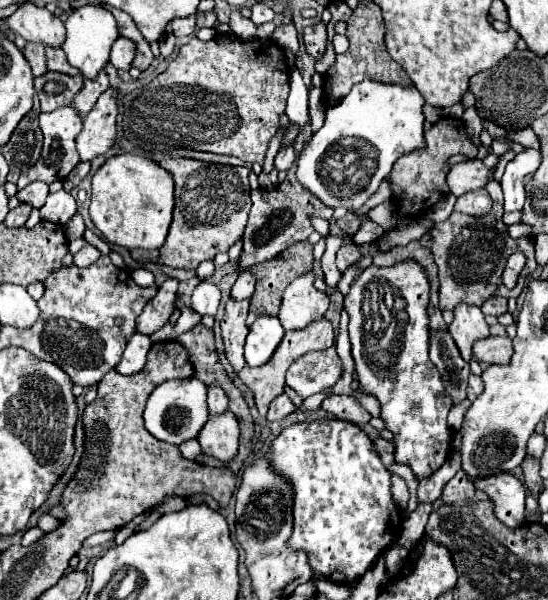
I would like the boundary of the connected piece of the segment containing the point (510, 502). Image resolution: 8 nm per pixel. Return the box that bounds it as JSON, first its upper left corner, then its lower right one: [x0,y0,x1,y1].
[474,472,526,528]

